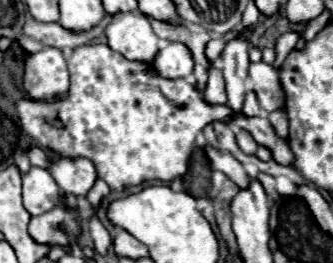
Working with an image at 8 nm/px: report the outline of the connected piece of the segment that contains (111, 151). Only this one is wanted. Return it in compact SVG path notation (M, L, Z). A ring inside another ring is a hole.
M107 44L79 46L67 60L67 68L71 74L71 86L63 100L37 102L23 98L17 102L21 126L41 148L55 150L59 156L87 156L95 164L97 176L105 176L105 182L115 192L121 192L125 186L139 186L141 182L171 182L173 178L183 176L187 172L189 154L193 150L197 132L201 132L213 120L233 120L239 128L245 128L257 140L257 144L271 150L271 156L277 164L293 166L295 162L289 142L275 134L267 118L245 118L243 114L231 112L227 106L211 106L201 98L201 92L195 88L195 84L189 84L183 78L163 80L149 72L147 64L131 62L119 52L111 50ZM55 120L59 120L61 126L55 126Z

